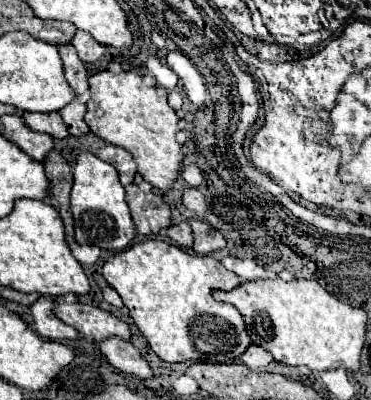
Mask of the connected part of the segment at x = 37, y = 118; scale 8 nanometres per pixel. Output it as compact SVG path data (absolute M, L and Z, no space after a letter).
M23 113L21 115L25 125L31 129L31 131L41 131L41 133L47 133L51 137L67 137L67 127L61 119L59 113Z

